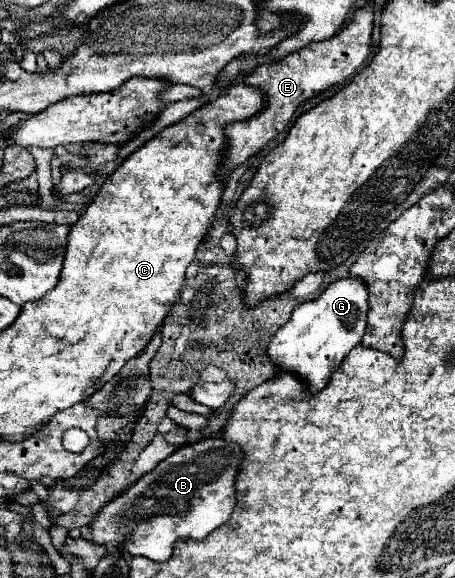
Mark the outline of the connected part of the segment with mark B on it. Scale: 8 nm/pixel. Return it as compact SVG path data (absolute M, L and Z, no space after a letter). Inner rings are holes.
M222 438L182 446L154 470L136 480L124 494L116 496L96 512L90 526L90 540L96 546L120 546L130 556L144 556L166 562L176 540L202 540L222 526L234 510L234 476L240 466L240 448Z

